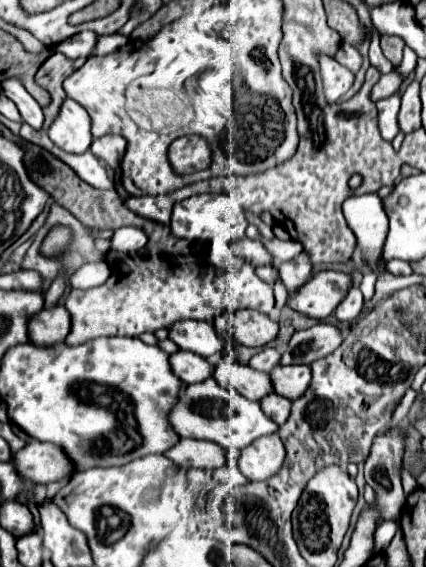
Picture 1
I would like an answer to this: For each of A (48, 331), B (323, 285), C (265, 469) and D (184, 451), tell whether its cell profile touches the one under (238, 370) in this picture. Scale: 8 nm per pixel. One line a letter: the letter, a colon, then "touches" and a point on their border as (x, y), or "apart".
A: apart
B: apart
C: apart
D: apart

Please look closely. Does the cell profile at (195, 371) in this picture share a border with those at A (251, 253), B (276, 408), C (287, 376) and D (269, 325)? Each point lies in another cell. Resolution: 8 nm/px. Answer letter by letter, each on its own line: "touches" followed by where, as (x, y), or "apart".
A: apart
B: apart
C: apart
D: apart

